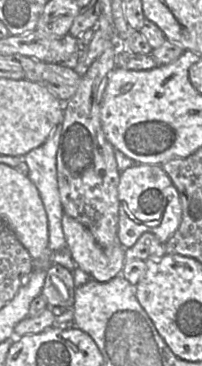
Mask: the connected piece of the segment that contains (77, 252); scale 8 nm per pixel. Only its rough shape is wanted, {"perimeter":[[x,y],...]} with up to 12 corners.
{"perimeter":[[66,214],[62,229],[73,261],[90,279],[121,275],[123,245],[102,248]]}

